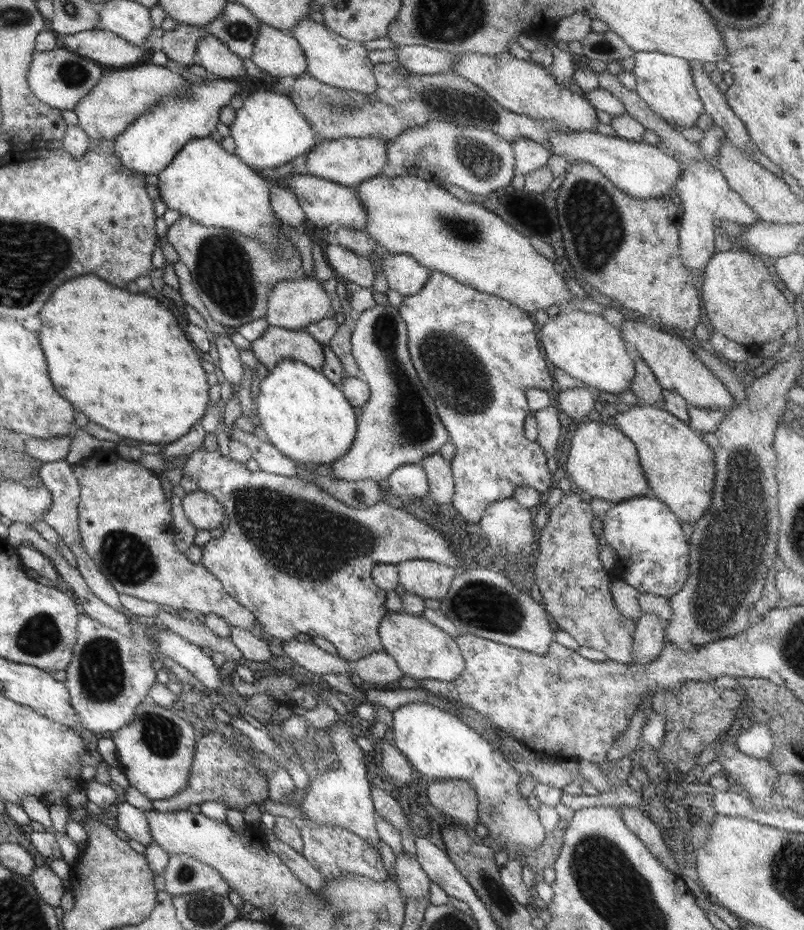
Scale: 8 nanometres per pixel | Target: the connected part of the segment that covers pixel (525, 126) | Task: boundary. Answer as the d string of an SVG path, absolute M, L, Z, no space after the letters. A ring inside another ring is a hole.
M394 60L389 63L375 64L373 74L377 88L376 92L370 95L329 86L306 73L296 78L296 84L287 96L292 98L300 114L316 130L319 141L344 137L394 139L398 138L404 130L424 126L426 122L432 120L442 120L442 122L452 122L458 126L476 126L482 130L492 130L511 144L520 138L529 138L552 153L548 132L552 130L552 132L566 134L572 131L552 119L533 119L506 110L484 90L454 72L418 75L405 70L399 62ZM398 88L406 88L410 92L408 100L402 101L394 97L394 90Z

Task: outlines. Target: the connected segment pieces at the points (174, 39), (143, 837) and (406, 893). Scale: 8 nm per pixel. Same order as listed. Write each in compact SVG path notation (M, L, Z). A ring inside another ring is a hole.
M178 23L175 29L166 31L162 35L162 52L168 59L184 67L192 66L198 51L198 41L210 34L206 27Z
M126 801L116 804L114 810L113 824L115 826L126 832L130 839L134 839L144 846L152 843L152 831L147 823L145 811Z
M402 853L396 857L396 883L400 887L401 896L405 900L405 907L409 900L428 898L430 893L431 880L420 866L416 856Z

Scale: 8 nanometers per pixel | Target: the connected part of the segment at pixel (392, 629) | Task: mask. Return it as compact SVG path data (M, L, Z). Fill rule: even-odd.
M403 611L388 614L378 626L378 635L384 651L398 663L404 677L452 682L465 668L464 657L458 643L450 634L432 624L424 616Z

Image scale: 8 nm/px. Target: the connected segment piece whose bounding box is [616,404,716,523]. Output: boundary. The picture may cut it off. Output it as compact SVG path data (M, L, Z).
M634 405L624 414L616 415L620 431L635 445L642 471L649 485L650 495L664 502L680 520L694 523L708 511L712 503L713 489L716 482L714 452L701 436L697 436L686 422L675 418L671 412L653 405Z

